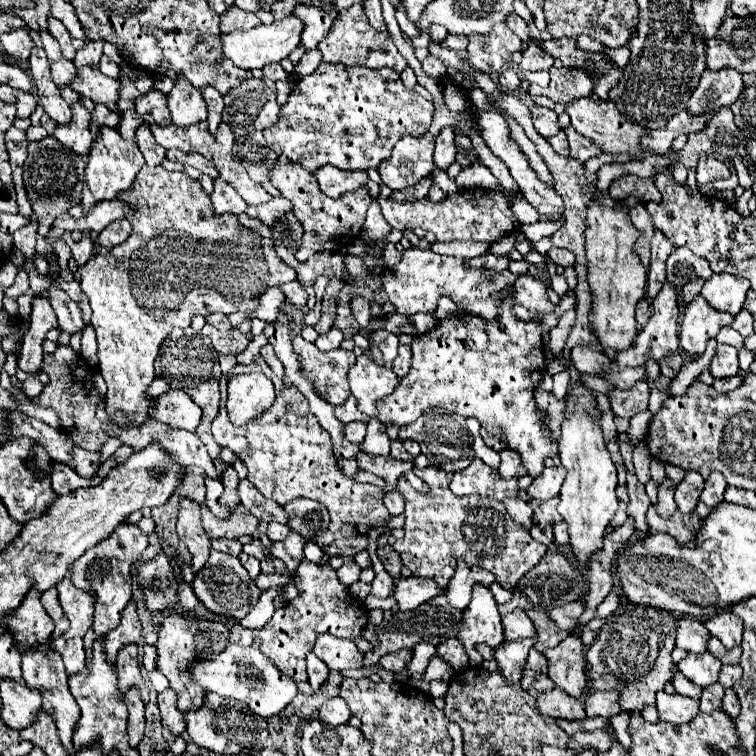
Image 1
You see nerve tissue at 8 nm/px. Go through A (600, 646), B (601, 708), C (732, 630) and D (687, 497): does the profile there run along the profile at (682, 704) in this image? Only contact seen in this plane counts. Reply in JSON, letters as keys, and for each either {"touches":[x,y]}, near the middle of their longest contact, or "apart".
{"A":{"touches":[656,695]},"B":"apart","C":"apart","D":"apart"}

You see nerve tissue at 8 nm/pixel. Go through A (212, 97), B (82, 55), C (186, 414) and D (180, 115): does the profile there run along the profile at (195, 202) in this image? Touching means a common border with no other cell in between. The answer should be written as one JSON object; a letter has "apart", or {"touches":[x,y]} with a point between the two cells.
{"A":"apart","B":"apart","C":{"touches":[150,408]},"D":"apart"}

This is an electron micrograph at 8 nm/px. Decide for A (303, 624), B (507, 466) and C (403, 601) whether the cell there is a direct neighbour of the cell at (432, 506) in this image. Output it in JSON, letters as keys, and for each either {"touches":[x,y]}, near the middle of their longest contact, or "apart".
{"A":"apart","B":"apart","C":{"touches":[430,578]}}

